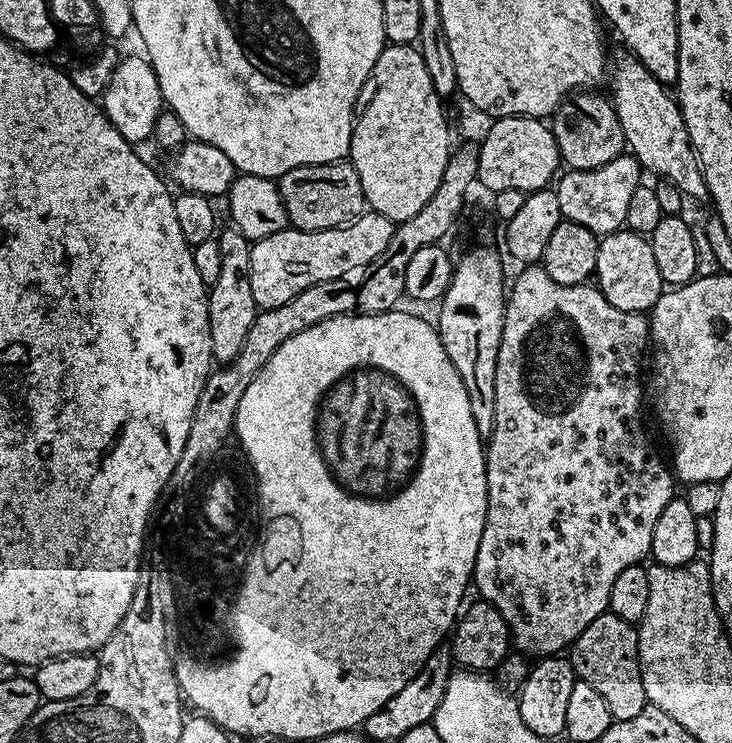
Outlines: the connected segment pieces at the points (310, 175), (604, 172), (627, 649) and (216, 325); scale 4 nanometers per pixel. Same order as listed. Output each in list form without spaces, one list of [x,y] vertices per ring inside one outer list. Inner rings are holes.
[[[335,160],[333,164],[303,164],[278,177],[280,197],[286,206],[288,223],[297,232],[317,232],[342,228],[364,215],[366,205],[358,170],[351,162]]]
[[[625,154],[594,170],[568,170],[565,173],[554,184],[558,194],[558,210],[563,219],[578,222],[578,226],[586,226],[586,230],[598,238],[625,227],[626,206],[634,190],[642,183],[642,169],[635,156]]]
[[[611,610],[604,612],[570,645],[572,669],[579,679],[590,682],[606,706],[610,706],[613,721],[634,718],[642,714],[646,703],[646,690],[640,673],[640,634],[637,625],[615,616]]]
[[[225,227],[219,233],[218,246],[221,266],[218,280],[208,288],[208,321],[210,322],[210,338],[212,354],[217,365],[229,364],[242,350],[242,342],[246,342],[246,330],[254,326],[258,306],[254,302],[254,286],[250,286],[250,258],[252,244],[237,228]]]

